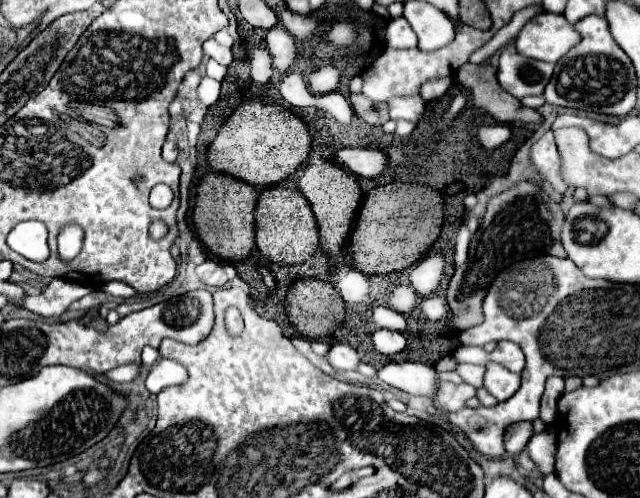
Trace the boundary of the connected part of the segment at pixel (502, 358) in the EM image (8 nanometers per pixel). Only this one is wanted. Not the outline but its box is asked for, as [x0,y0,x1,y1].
[489,341,525,373]

